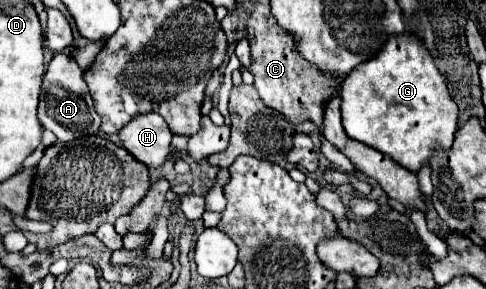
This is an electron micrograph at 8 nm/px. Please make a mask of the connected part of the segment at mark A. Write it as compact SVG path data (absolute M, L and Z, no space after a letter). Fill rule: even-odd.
M57 53L45 73L43 79L43 93L41 93L41 103L39 103L39 121L45 129L55 133L55 137L61 143L79 139L83 135L95 135L99 131L99 115L93 109L93 101L89 95L89 89L83 81L83 71L79 65L63 53Z

